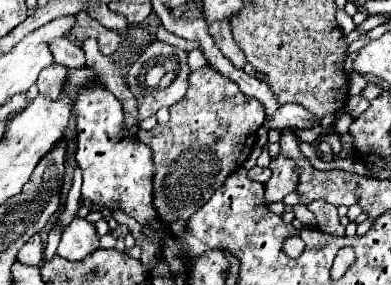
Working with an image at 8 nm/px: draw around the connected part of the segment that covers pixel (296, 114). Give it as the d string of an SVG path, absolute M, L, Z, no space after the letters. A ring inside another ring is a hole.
M285 104L277 110L277 116L267 120L263 126L285 130L285 128L315 128L319 124L321 122L315 116L311 116L309 112L305 112L305 108L301 108L297 104Z

